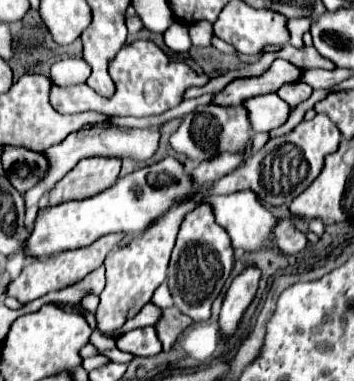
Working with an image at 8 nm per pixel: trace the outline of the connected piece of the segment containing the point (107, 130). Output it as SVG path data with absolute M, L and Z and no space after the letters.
M88 125L76 133L70 133L62 143L52 145L46 149L50 161L52 161L52 169L48 171L48 177L44 177L44 181L40 181L40 185L36 185L36 189L30 189L24 197L26 197L26 207L38 203L54 185L56 181L60 181L60 177L64 177L80 159L84 157L130 157L136 161L146 161L150 159L156 149L158 149L158 141L160 141L160 131L158 129L130 129L130 127L106 127L106 125Z

